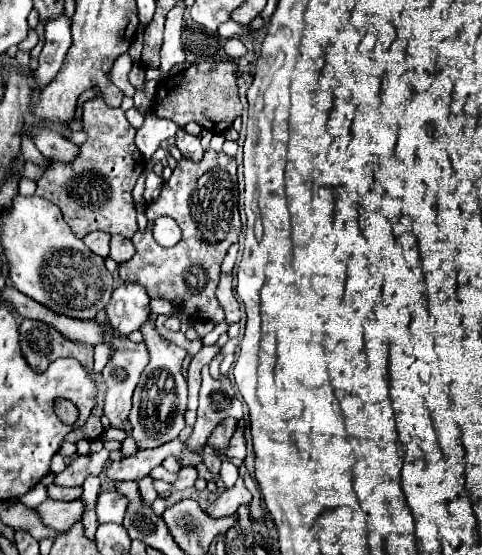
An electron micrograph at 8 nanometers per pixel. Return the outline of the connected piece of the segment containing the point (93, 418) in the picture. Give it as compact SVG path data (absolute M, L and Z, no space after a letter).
M92 411L90 417L88 417L88 421L86 421L80 429L68 433L68 435L64 437L64 441L76 443L76 441L80 441L80 439L86 439L86 441L98 439L98 437L102 435L102 431L104 431L104 429L102 429L102 423L100 423L100 417L102 417L102 411Z

